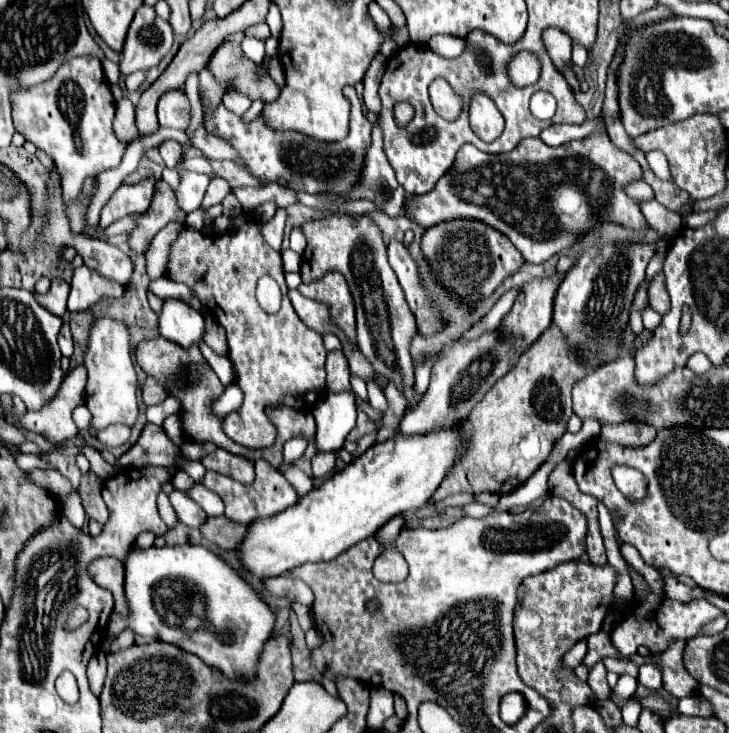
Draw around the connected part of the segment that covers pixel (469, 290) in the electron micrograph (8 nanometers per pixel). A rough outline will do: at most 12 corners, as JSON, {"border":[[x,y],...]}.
{"border":[[476,221],[426,229],[422,251],[468,303],[524,265],[502,233]]}

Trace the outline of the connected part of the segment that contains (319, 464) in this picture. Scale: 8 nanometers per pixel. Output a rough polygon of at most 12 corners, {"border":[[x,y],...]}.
{"border":[[316,453],[314,477],[324,477],[336,467],[336,453]]}

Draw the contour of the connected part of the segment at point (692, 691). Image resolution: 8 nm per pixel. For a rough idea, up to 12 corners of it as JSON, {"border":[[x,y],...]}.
{"border":[[686,641],[654,657],[664,689],[678,699],[698,695],[698,681],[682,665]]}

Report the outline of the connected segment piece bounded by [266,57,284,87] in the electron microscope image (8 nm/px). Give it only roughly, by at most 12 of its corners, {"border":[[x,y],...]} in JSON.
{"border":[[266,57],[270,77],[284,87],[282,65],[276,57]]}

